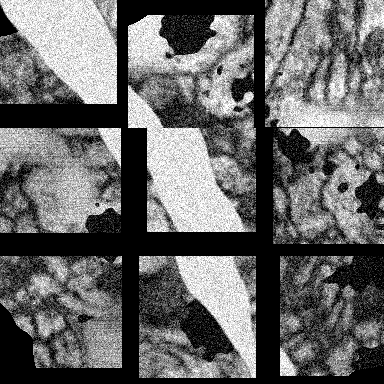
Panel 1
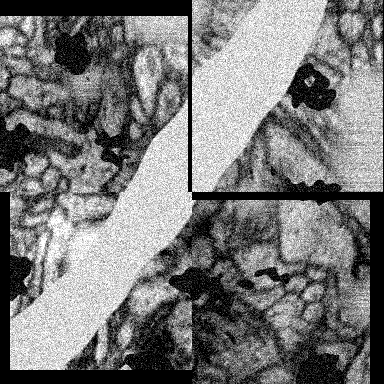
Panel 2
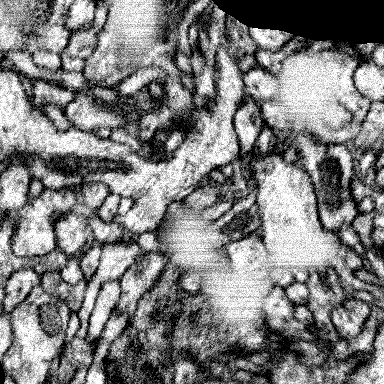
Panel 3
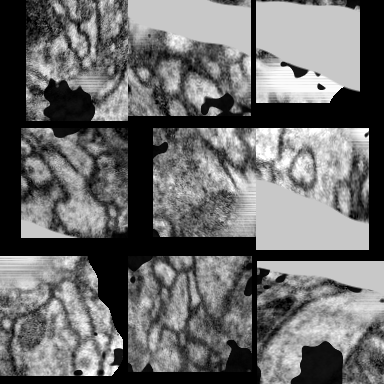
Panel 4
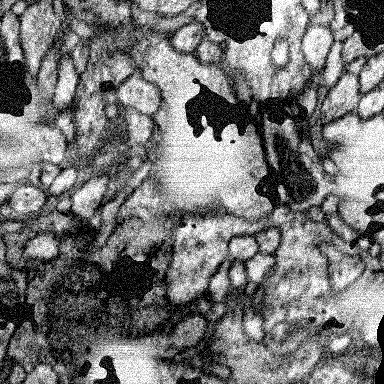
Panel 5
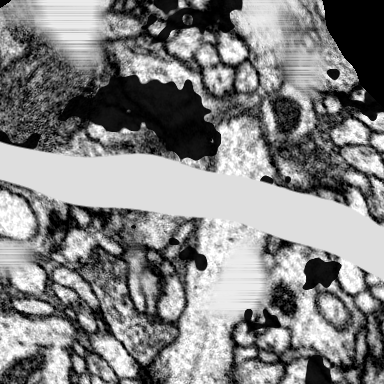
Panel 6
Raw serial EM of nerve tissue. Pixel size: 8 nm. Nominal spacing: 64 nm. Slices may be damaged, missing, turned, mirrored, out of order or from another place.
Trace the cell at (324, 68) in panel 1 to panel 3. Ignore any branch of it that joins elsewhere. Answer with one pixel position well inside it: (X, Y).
(136, 282)

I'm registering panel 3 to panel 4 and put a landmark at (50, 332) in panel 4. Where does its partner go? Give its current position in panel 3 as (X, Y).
(33, 324)

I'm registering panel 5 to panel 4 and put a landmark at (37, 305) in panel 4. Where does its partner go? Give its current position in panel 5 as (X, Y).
(9, 247)

